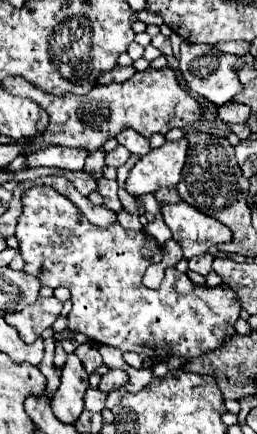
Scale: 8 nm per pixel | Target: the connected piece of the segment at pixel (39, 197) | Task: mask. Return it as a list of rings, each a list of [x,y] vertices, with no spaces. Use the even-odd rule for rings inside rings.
[[[36,186],[24,194],[24,212],[16,226],[16,240],[20,244],[20,254],[26,262],[26,274],[40,278],[42,286],[64,286],[70,290],[72,310],[68,318],[68,330],[82,332],[98,344],[114,346],[122,352],[138,352],[152,360],[170,356],[196,358],[200,354],[206,354],[208,350],[216,350],[216,346],[222,346],[224,338],[236,334],[234,322],[240,316],[240,304],[236,302],[236,294],[232,294],[232,290],[224,290],[224,286],[196,286],[186,274],[178,272],[176,268],[166,268],[162,286],[158,290],[148,290],[142,284],[142,276],[150,264],[158,264],[162,260],[162,248],[158,246],[158,242],[144,230],[126,230],[118,222],[108,228],[92,226],[80,214],[80,210],[76,210],[72,202],[68,202],[68,198],[54,192],[52,188]],[[142,246],[154,250],[152,260],[142,258]]]

